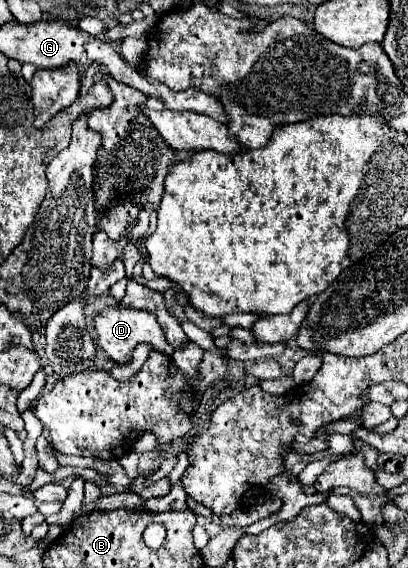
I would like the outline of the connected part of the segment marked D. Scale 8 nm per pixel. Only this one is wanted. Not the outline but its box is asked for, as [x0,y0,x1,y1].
[94,305,174,365]

